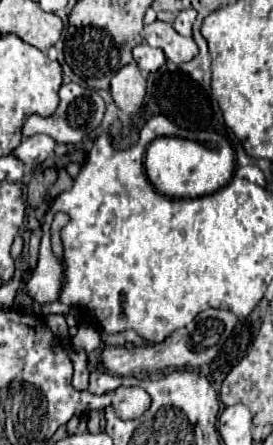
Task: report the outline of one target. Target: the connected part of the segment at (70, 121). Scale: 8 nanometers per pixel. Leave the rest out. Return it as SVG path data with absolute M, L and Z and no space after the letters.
M67 82L67 84L61 84L61 90L59 90L59 106L57 110L43 118L39 114L33 114L27 118L27 122L23 124L23 136L33 136L33 134L47 134L51 136L55 142L65 142L65 144L75 144L75 142L81 142L83 136L87 136L91 130L95 130L101 120L103 120L103 112L105 112L105 102L103 98L95 92L95 90L89 90L89 88L83 88L75 82Z

